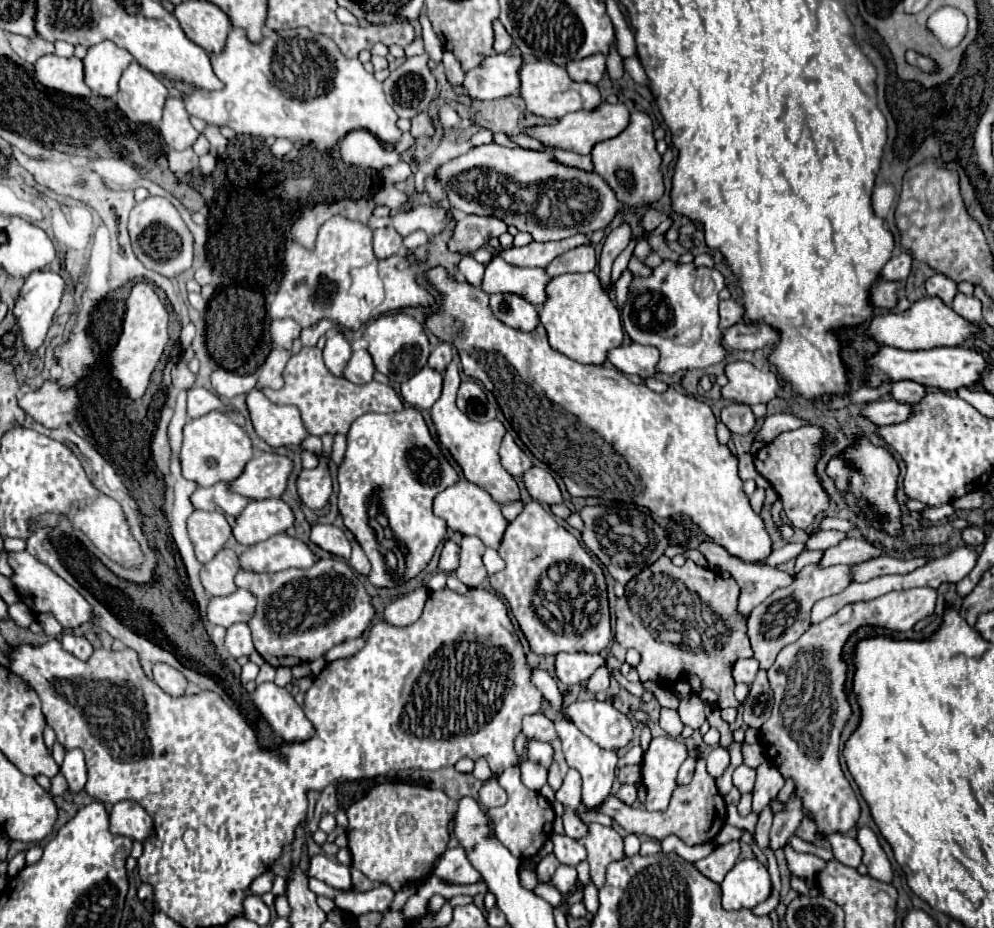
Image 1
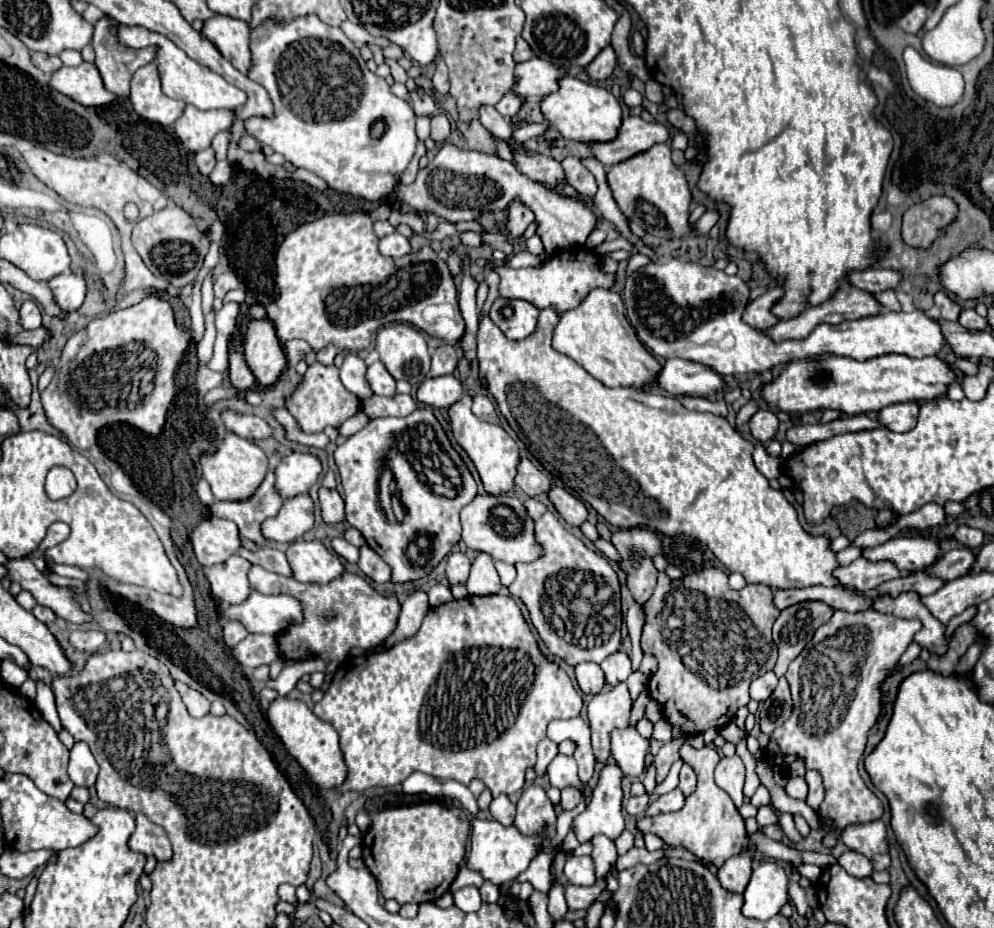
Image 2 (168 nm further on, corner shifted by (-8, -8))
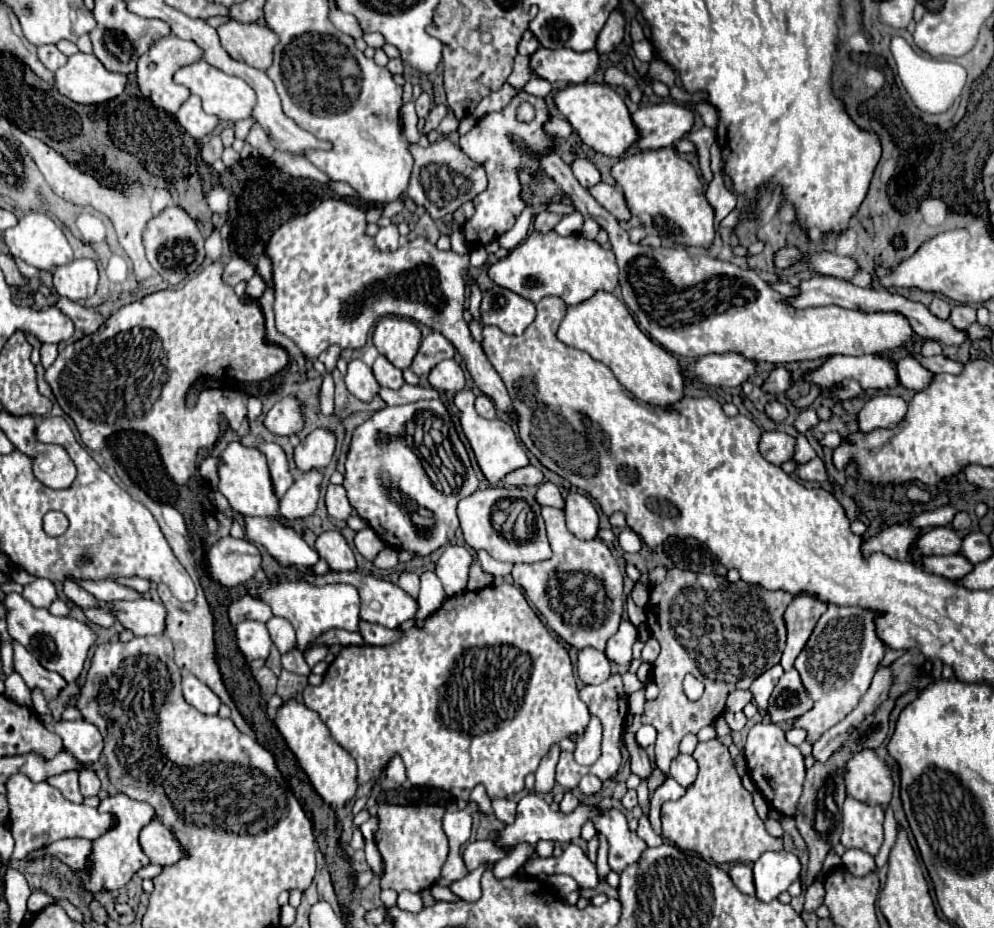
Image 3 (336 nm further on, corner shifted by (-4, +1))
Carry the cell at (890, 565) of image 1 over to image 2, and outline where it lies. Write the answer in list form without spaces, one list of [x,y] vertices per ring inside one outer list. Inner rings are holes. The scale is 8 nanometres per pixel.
[[[952,549],[948,553],[942,555],[942,559],[938,559],[938,563],[934,563],[934,567],[928,567],[928,571],[932,575],[942,575],[942,579],[952,581],[958,577],[964,577],[970,573],[970,569],[974,567],[976,561],[976,553],[972,549]]]

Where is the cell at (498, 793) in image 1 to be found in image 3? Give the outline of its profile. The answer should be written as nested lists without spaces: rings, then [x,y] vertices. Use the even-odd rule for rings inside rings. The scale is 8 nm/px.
[[[494,798],[492,808],[494,808],[494,814],[496,814],[496,818],[500,822],[504,822],[504,824],[514,822],[514,818],[516,818],[516,802],[514,800],[510,800],[510,798]]]

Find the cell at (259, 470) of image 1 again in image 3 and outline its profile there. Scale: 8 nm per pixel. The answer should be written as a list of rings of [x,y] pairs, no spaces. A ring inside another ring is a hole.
[[[326,428],[310,432],[294,448],[294,464],[300,472],[322,470],[334,454],[334,434]]]

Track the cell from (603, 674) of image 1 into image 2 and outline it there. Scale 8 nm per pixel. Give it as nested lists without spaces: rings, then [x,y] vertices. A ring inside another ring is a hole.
[[[616,651],[614,655],[606,657],[600,667],[606,673],[606,683],[608,685],[616,685],[620,681],[626,681],[628,675],[632,673],[632,669],[630,669],[630,657],[624,651]]]

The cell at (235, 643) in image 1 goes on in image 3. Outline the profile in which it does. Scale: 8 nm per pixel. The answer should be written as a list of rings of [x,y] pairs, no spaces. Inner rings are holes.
[[[246,620],[236,626],[236,642],[248,662],[258,658],[260,660],[268,658],[272,648],[272,640],[266,630],[266,624],[254,622],[254,620]]]

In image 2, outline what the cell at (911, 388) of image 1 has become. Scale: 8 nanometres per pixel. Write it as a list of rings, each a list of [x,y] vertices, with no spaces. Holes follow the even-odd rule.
[[[910,401],[910,403],[894,403],[888,407],[882,407],[878,411],[878,423],[890,431],[896,433],[904,433],[910,431],[916,425],[918,419],[918,403]]]

